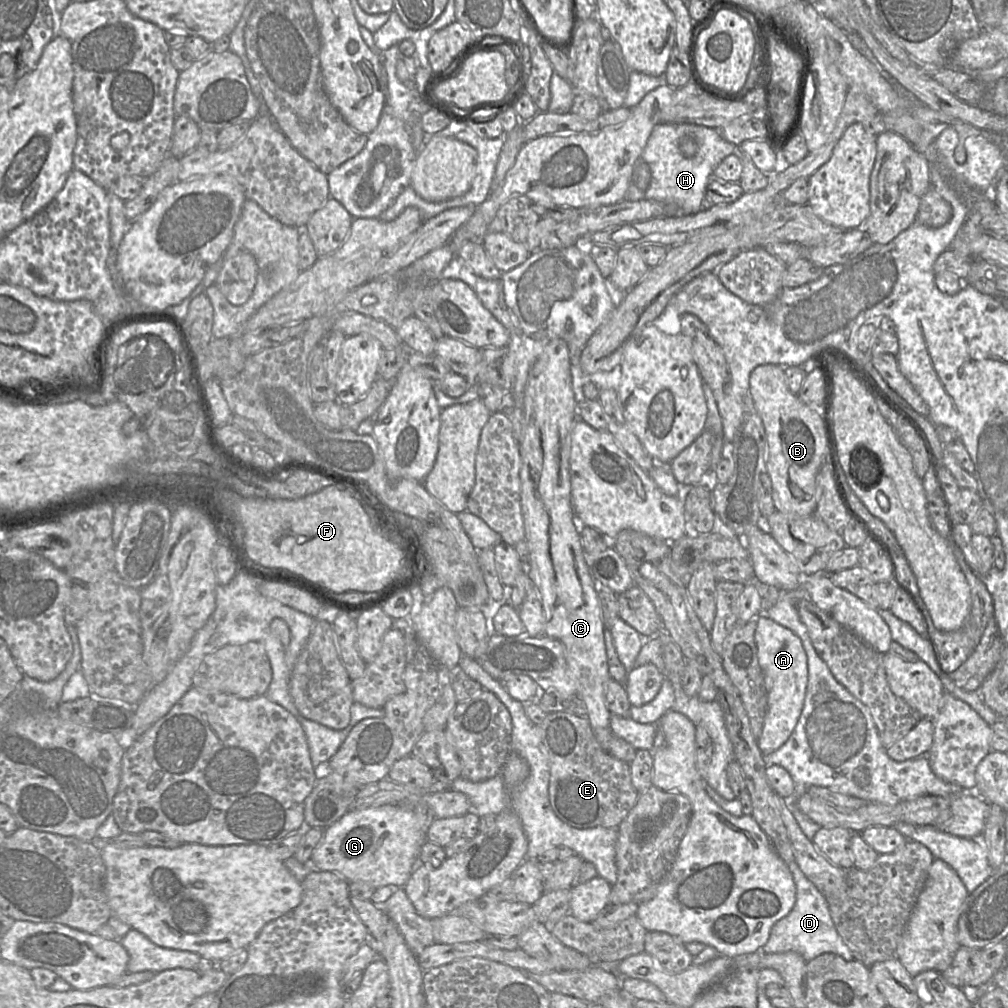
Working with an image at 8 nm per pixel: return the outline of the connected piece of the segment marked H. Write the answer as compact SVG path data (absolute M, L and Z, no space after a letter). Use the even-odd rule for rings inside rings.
M682 123L657 125L642 154L642 161L650 168L650 184L645 191L641 190L636 184L634 171L625 199L629 201L651 199L668 206L677 206L679 209L677 216L693 215L709 206L715 206L706 204L709 180L722 160L738 150L739 146L724 140L720 131L716 129ZM685 135L693 135L698 143L698 152L693 158L687 158L681 151L680 142Z

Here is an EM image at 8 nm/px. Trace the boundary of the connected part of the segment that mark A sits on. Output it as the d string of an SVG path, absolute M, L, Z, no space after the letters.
M767 616L756 619L755 642L768 693L768 709L757 742L762 753L767 755L785 744L798 723L808 684L808 664L799 636Z

